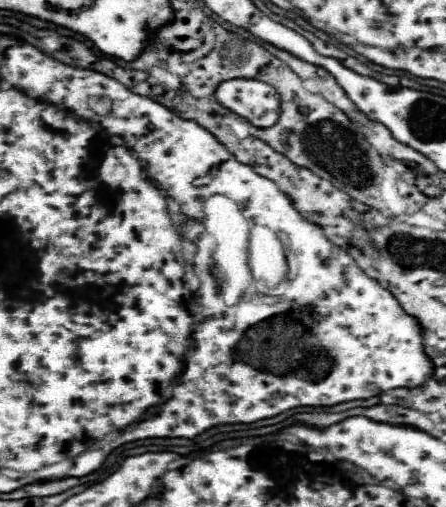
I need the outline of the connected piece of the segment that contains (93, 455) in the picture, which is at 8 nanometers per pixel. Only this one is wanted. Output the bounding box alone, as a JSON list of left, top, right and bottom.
[69,449,107,477]

